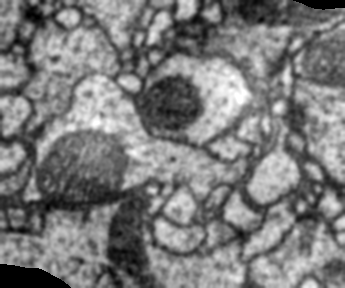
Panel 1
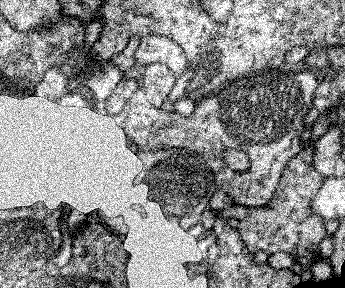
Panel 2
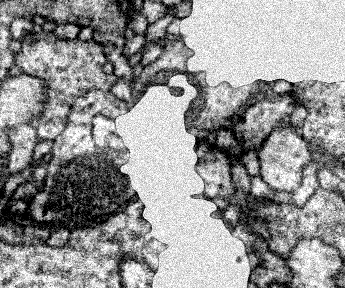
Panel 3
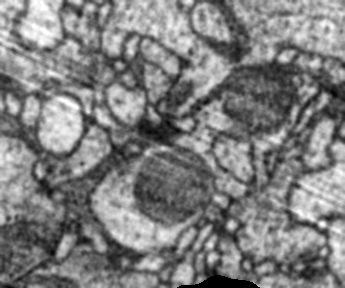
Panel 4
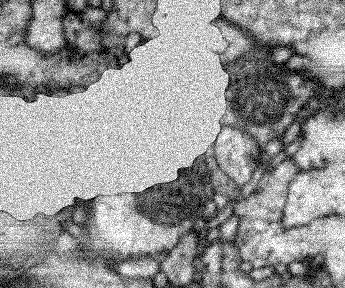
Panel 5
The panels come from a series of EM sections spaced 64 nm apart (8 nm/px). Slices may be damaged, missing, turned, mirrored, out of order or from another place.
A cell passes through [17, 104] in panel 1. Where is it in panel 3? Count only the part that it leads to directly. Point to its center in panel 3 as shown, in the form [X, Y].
[24, 138]

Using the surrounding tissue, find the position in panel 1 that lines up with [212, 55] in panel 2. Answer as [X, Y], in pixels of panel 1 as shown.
[124, 228]

